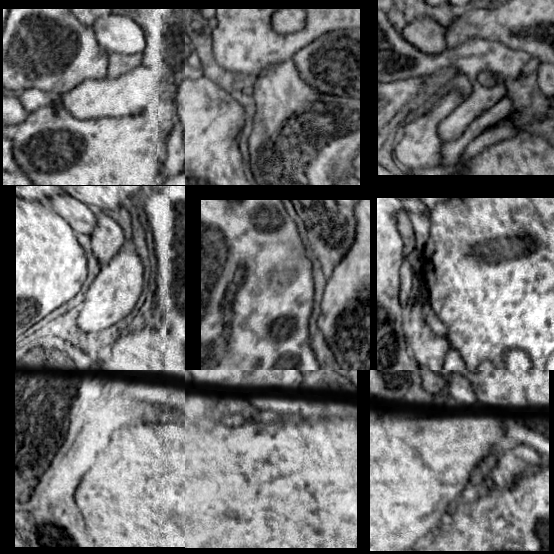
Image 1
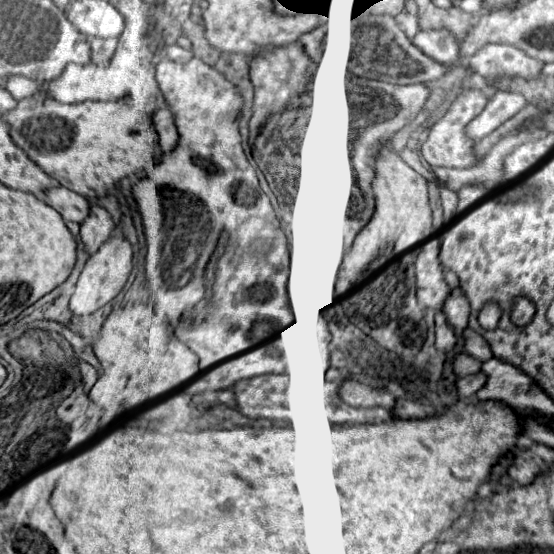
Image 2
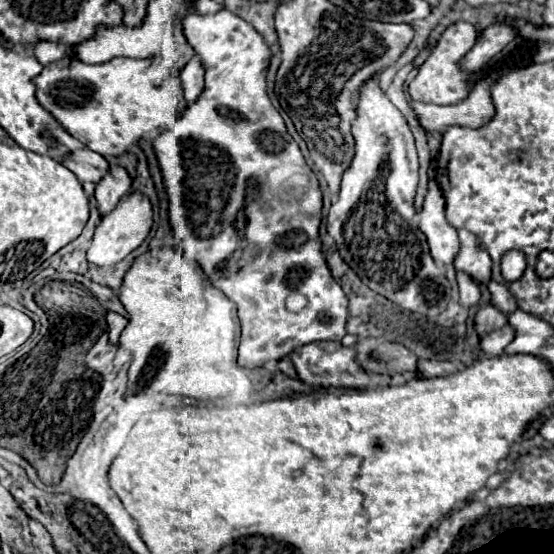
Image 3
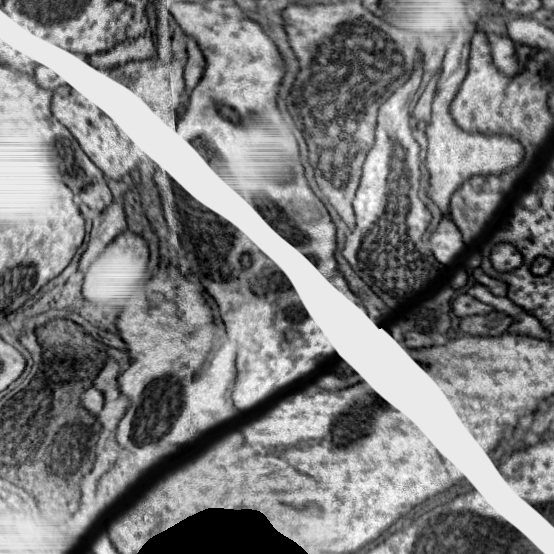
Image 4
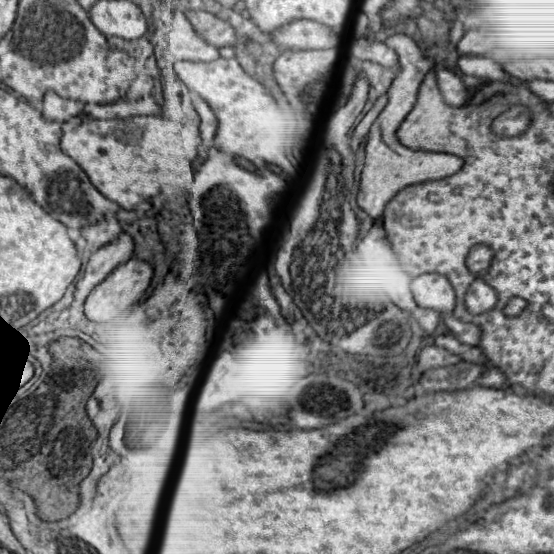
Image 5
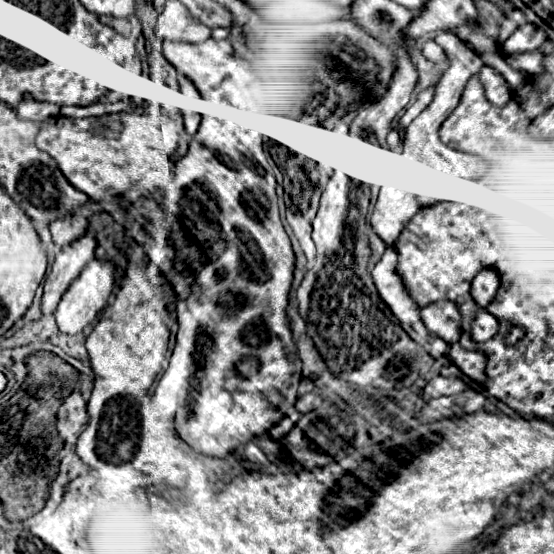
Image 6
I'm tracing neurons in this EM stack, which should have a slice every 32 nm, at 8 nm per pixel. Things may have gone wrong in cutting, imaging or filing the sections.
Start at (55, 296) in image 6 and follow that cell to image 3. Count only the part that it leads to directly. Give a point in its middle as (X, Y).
(117, 184)

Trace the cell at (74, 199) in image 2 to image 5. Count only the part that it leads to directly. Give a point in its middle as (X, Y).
(105, 231)

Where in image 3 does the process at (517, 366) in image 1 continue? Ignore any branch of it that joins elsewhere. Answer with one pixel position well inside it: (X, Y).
(547, 265)

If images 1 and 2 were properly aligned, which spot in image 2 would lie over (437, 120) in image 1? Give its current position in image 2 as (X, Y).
(458, 122)

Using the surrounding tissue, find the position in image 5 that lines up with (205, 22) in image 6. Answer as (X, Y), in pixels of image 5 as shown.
(216, 41)

